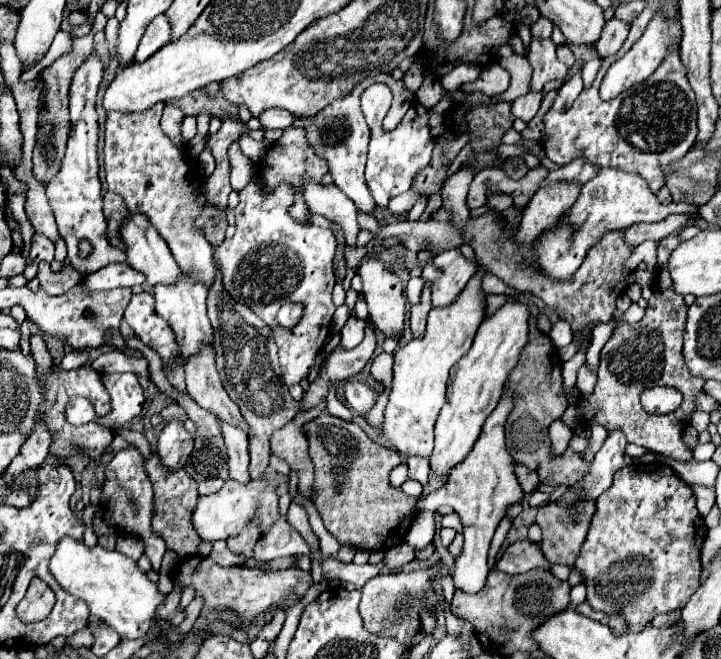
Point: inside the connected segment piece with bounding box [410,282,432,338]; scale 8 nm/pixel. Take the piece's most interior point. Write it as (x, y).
(418, 315)

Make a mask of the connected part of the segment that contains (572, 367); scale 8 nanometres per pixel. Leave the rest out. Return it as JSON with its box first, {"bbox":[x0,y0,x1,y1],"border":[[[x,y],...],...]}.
{"bbox":[562,348,586,398],"border":[[[582,348],[572,360],[564,362],[564,366],[562,366],[562,378],[564,378],[564,396],[566,396],[566,398],[570,396],[574,384],[576,384],[576,372],[578,372],[578,368],[580,368],[584,362],[586,362],[586,348]]]}

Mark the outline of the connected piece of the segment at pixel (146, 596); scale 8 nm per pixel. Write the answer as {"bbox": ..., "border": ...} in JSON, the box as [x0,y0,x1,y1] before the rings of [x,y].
{"bbox":[48,536,164,640],"border":[[[64,536],[56,546],[48,570],[66,592],[84,600],[90,608],[90,614],[110,624],[122,640],[142,638],[148,632],[150,622],[154,622],[158,604],[164,600],[164,596],[158,592],[158,586],[150,582],[144,572],[140,572],[134,560],[116,550],[106,550],[100,544],[88,548],[84,542],[70,536]]]}

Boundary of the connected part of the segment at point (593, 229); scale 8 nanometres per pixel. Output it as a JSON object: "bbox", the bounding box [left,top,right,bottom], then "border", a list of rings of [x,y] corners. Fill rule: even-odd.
{"bbox":[530,168,698,282],"border":[[[602,168],[598,176],[582,186],[582,192],[574,206],[542,234],[534,244],[534,256],[530,262],[544,272],[546,276],[564,282],[570,280],[572,274],[580,268],[588,248],[604,236],[604,232],[626,230],[636,222],[660,222],[670,214],[698,214],[698,206],[694,204],[660,204],[656,194],[652,194],[646,186],[646,180],[638,174],[628,174],[620,168]],[[570,226],[570,228],[568,228]]]}

